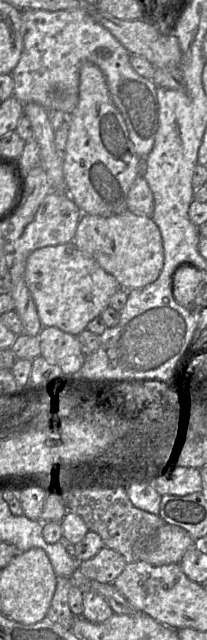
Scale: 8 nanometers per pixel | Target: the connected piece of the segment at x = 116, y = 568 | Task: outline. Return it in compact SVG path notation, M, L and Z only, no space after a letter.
M104 546L92 558L78 562L81 573L100 583L113 583L122 573L127 562L118 551Z

